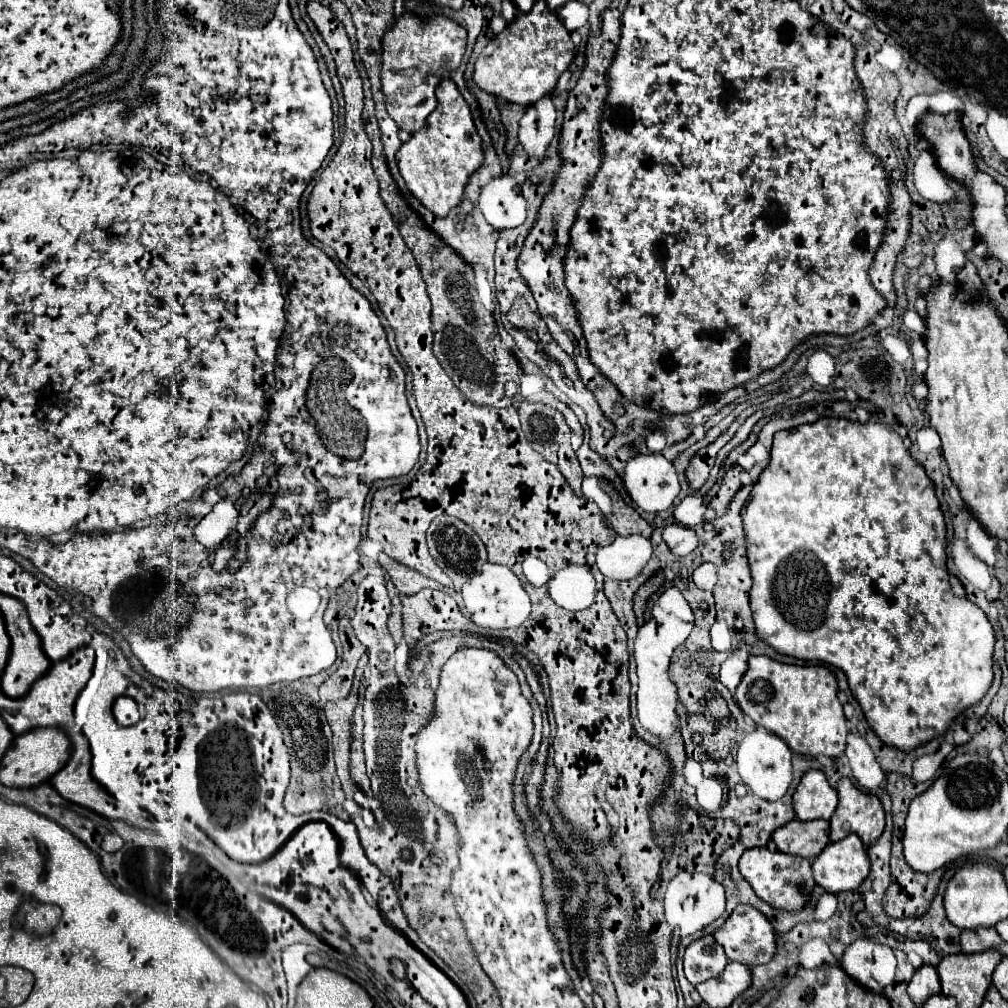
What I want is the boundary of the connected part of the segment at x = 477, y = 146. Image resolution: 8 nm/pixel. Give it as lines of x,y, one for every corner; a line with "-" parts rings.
444,79
436,91
438,107
426,119
424,129
410,137
396,153
400,175
410,193
434,215
446,217
450,209
458,207
468,185
468,179
482,165
482,139
472,121
472,113
454,81

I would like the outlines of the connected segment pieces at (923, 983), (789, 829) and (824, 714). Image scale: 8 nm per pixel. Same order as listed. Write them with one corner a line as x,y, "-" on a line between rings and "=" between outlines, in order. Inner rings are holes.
922,965
916,969
912,981
908,983
908,995
916,1005
922,1005
930,995
940,995
940,979
936,967
=
792,819
784,827
778,827
772,833
772,841
782,853
800,855
800,857
816,857
828,845
828,821
800,821
=
752,655
748,671
736,687
740,709
764,729
776,733
798,755
840,757
846,749
846,717
838,701
838,683
830,669
822,665
784,665
770,657

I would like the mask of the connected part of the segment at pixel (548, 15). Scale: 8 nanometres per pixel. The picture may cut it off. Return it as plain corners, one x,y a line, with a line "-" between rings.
536,1
530,13
518,15
482,49
476,61
474,81
480,89
508,103
530,105
554,91
558,77
568,69
572,59
574,43
570,39
570,31
562,25
558,15
546,7
544,1

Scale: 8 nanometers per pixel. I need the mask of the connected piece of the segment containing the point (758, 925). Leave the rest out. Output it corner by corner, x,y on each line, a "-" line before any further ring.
736,907
730,917
726,919
726,923
716,929
714,933
714,939
724,947
726,951
726,957
730,961
738,961
738,963
744,963
748,967
752,965
762,965
762,963
768,963
776,951
776,933
772,931
772,925
770,921
756,909
756,907

